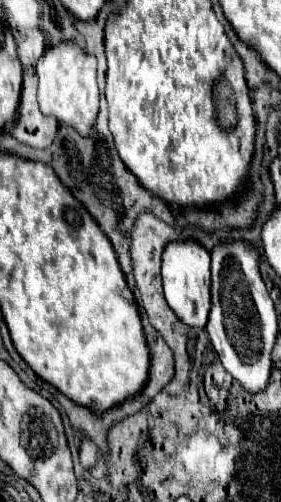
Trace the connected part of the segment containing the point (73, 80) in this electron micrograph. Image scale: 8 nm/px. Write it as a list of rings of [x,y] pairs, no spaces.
[[[60,42],[60,44],[56,44],[44,52],[44,56],[36,64],[36,72],[38,72],[40,110],[48,116],[54,116],[60,124],[72,126],[80,136],[88,136],[88,132],[96,124],[96,118],[100,112],[100,92],[98,92],[98,84],[96,84],[96,56],[86,54],[76,44]]]

